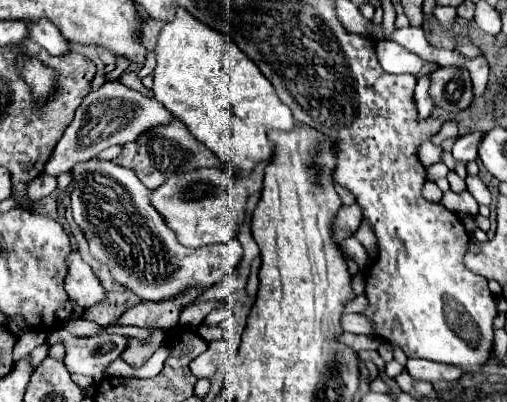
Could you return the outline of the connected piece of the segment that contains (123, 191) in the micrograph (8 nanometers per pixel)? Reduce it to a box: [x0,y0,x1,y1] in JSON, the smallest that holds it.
[71,158,243,302]

